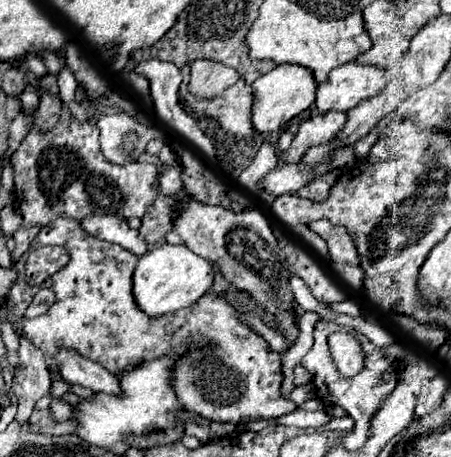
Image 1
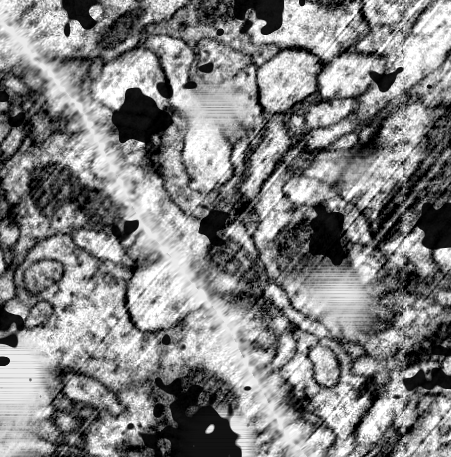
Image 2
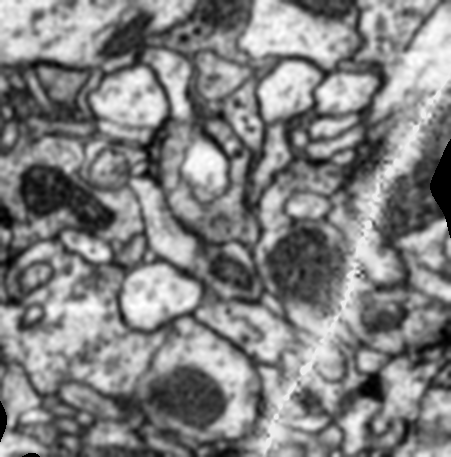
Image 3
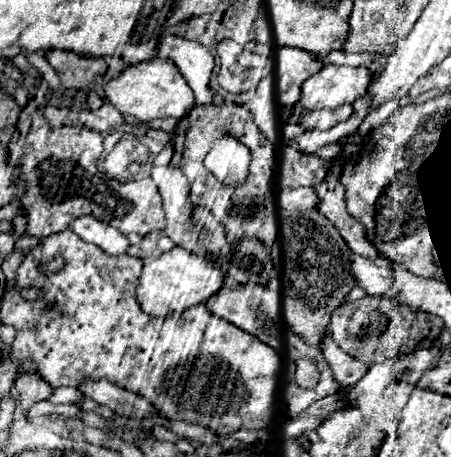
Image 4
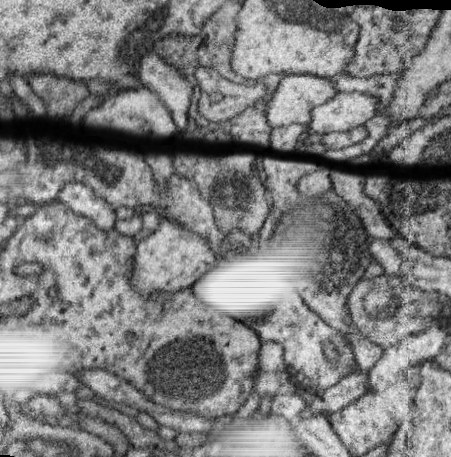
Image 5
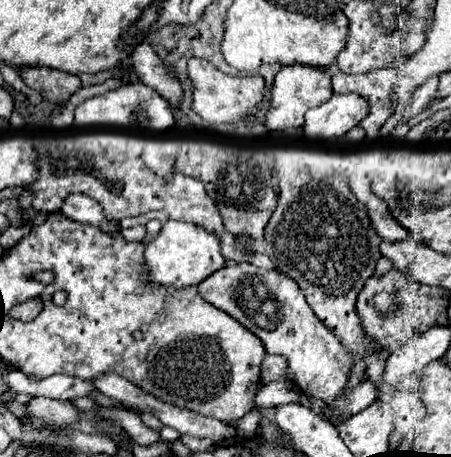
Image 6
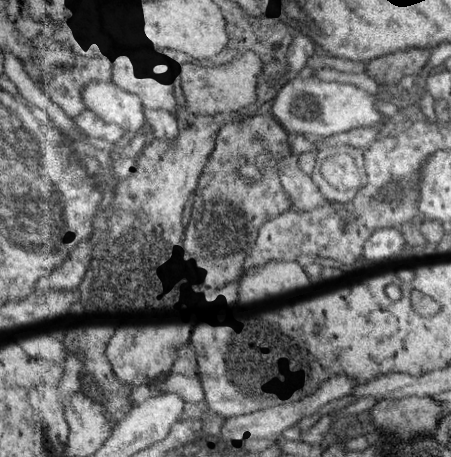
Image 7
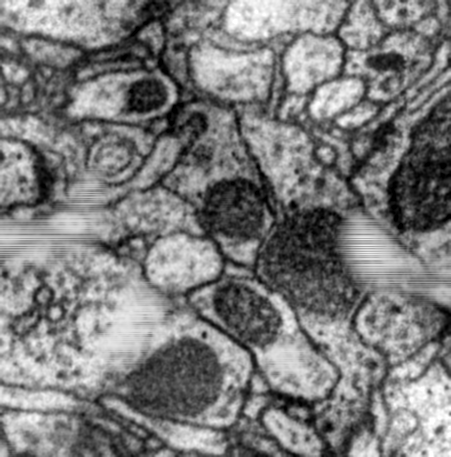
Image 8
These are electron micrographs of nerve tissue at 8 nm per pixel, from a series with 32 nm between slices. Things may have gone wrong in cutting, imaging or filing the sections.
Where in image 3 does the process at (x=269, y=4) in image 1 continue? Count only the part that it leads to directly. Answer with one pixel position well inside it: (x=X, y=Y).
(x=296, y=11)

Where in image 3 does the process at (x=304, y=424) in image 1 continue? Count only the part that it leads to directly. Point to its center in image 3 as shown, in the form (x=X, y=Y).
(x=313, y=423)

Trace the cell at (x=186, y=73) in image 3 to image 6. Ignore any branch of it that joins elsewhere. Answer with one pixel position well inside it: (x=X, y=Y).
(x=145, y=61)

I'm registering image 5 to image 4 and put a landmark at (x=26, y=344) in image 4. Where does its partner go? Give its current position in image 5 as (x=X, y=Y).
(x=16, y=324)

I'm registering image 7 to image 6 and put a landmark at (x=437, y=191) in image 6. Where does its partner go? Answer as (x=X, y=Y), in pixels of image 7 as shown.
(x=25, y=233)

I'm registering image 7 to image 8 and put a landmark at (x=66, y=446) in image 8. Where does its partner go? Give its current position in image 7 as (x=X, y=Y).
(x=382, y=434)

